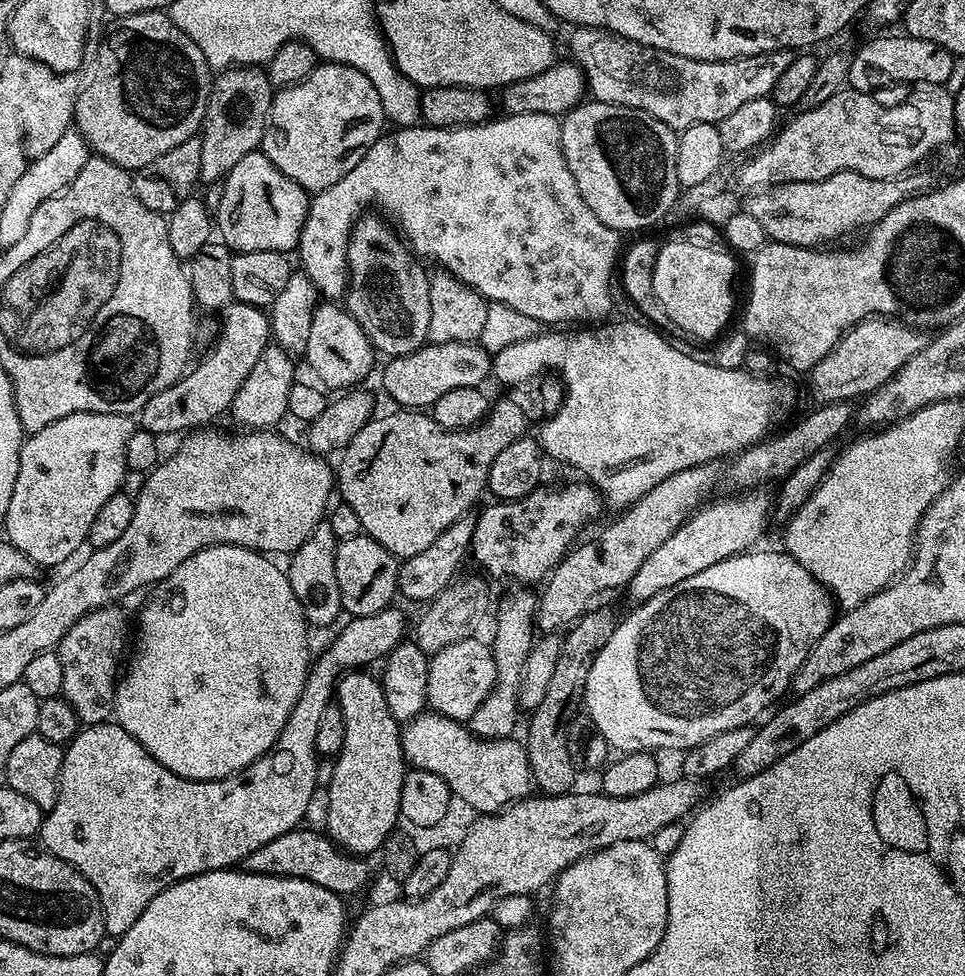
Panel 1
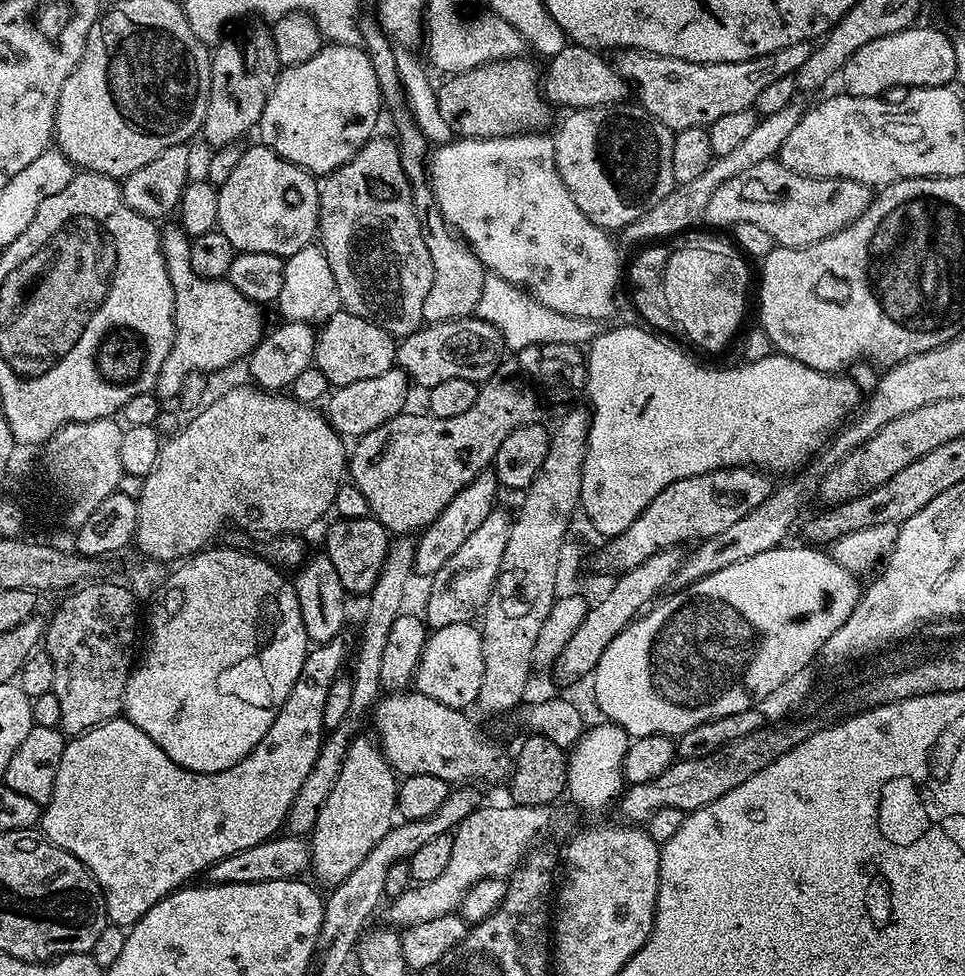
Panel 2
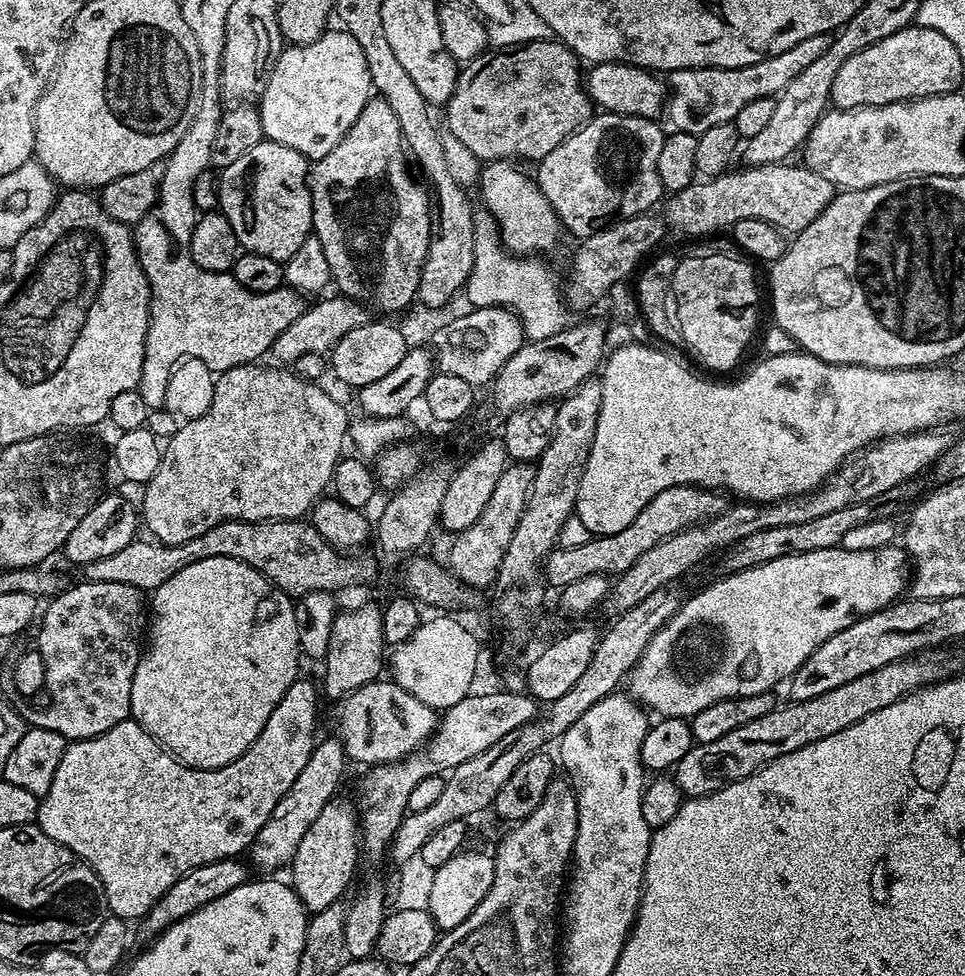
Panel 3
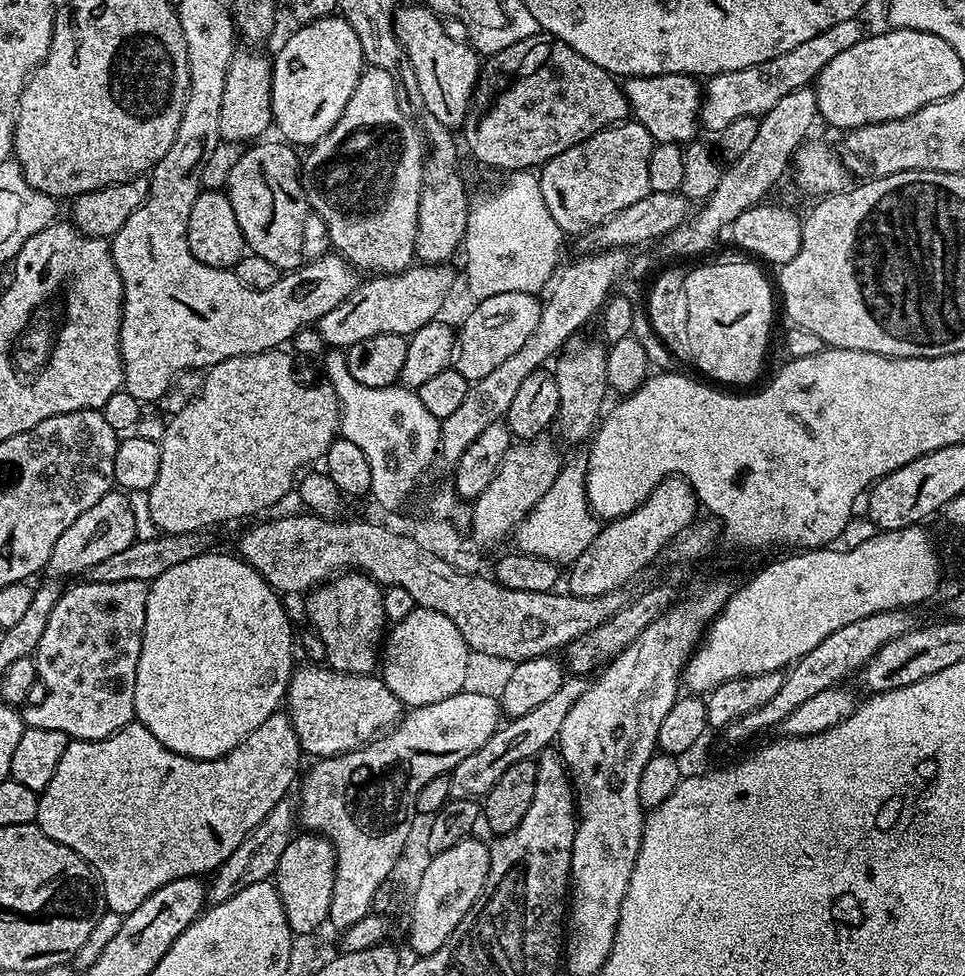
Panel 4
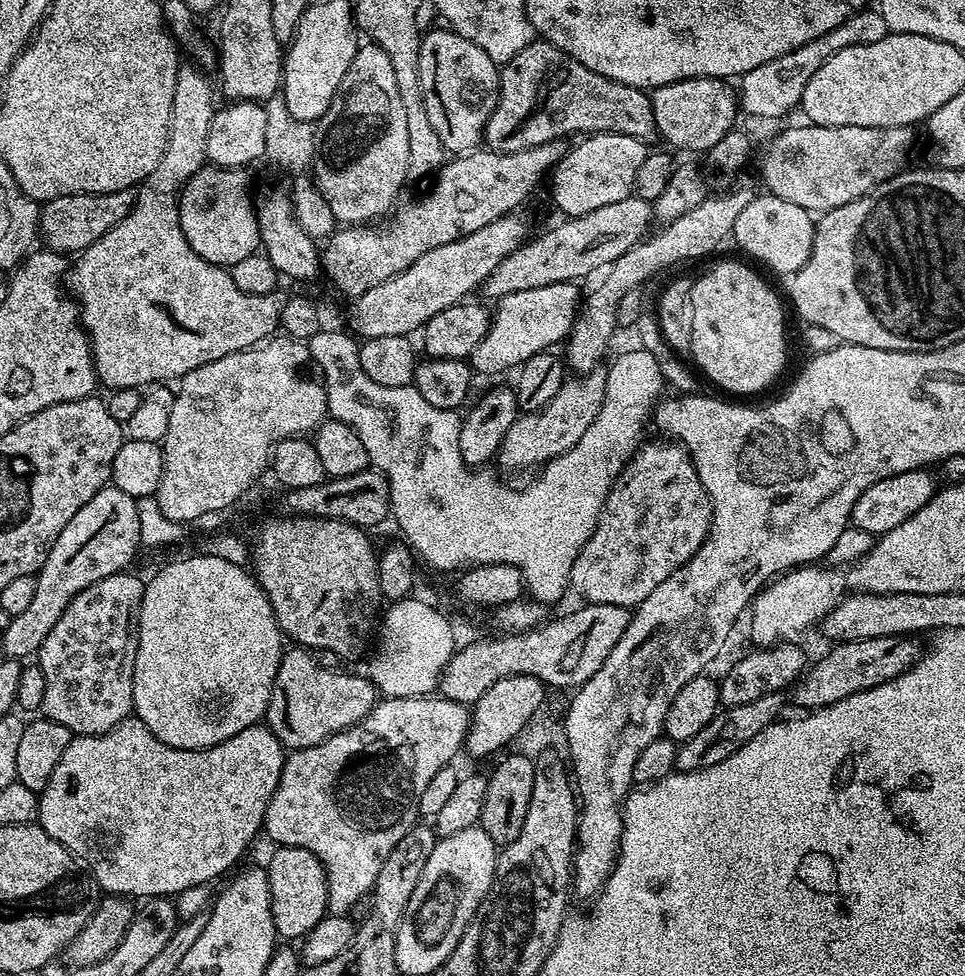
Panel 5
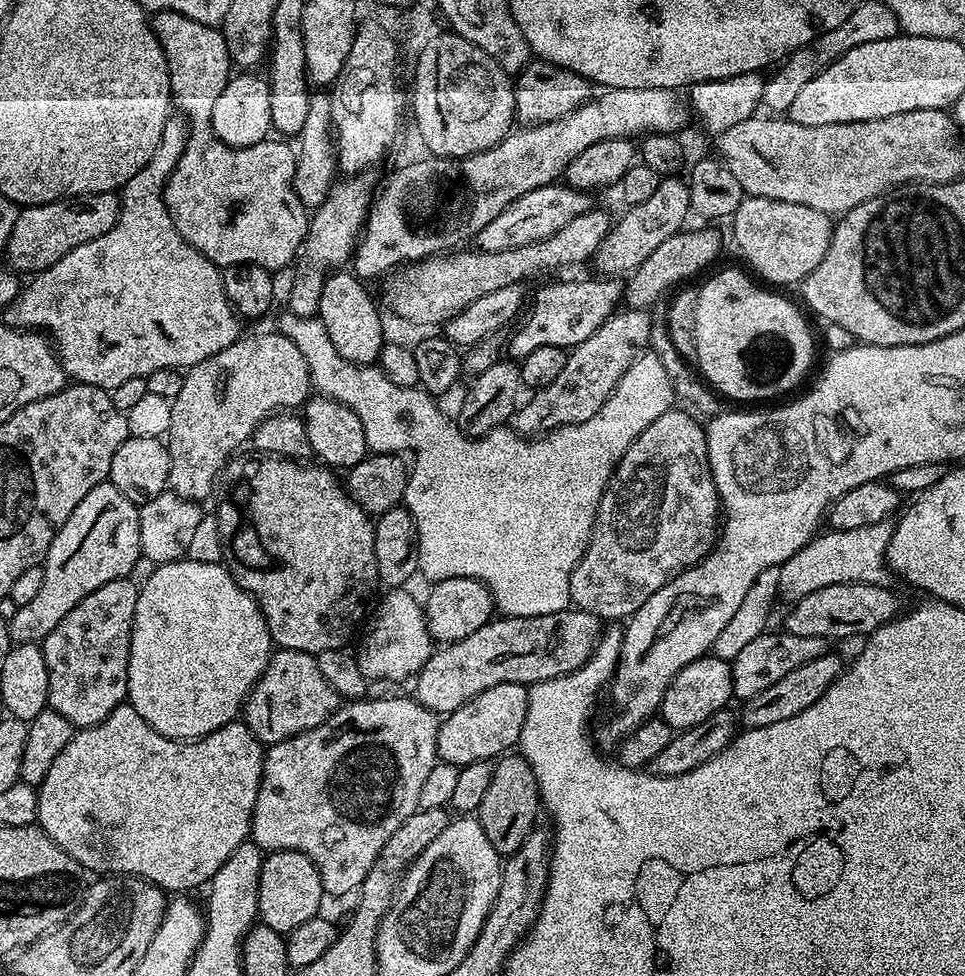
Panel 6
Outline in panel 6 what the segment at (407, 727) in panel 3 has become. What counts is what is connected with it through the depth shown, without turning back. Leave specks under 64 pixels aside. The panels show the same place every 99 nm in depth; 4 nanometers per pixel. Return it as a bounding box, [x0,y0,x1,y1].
[242,648,342,746]

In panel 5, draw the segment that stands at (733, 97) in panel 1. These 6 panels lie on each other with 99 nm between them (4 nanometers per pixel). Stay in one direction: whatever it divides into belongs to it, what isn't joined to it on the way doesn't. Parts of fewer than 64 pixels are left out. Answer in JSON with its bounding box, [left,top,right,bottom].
[738,10,889,120]

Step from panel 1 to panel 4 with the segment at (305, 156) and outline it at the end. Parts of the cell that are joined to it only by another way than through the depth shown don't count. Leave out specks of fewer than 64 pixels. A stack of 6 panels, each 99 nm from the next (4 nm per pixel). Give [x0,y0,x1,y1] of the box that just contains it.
[272,15,366,146]

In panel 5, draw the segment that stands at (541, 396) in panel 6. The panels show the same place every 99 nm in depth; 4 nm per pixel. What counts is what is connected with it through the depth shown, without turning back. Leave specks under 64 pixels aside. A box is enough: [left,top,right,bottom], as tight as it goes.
[498,367,608,472]

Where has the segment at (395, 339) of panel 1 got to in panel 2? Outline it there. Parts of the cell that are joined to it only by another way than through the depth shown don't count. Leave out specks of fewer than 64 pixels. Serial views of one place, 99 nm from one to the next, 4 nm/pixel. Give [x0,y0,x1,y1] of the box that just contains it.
[318,135,434,338]

